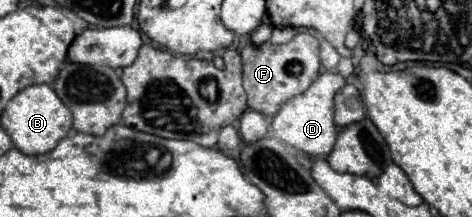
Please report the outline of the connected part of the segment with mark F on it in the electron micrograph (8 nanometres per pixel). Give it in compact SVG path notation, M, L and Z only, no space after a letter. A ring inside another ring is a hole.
M301 32L291 42L281 46L273 42L245 44L245 48L241 50L241 62L243 62L243 88L247 92L247 106L273 118L287 100L305 92L319 76L321 72L319 40L307 32ZM293 62L301 66L301 72L289 72L289 66Z

